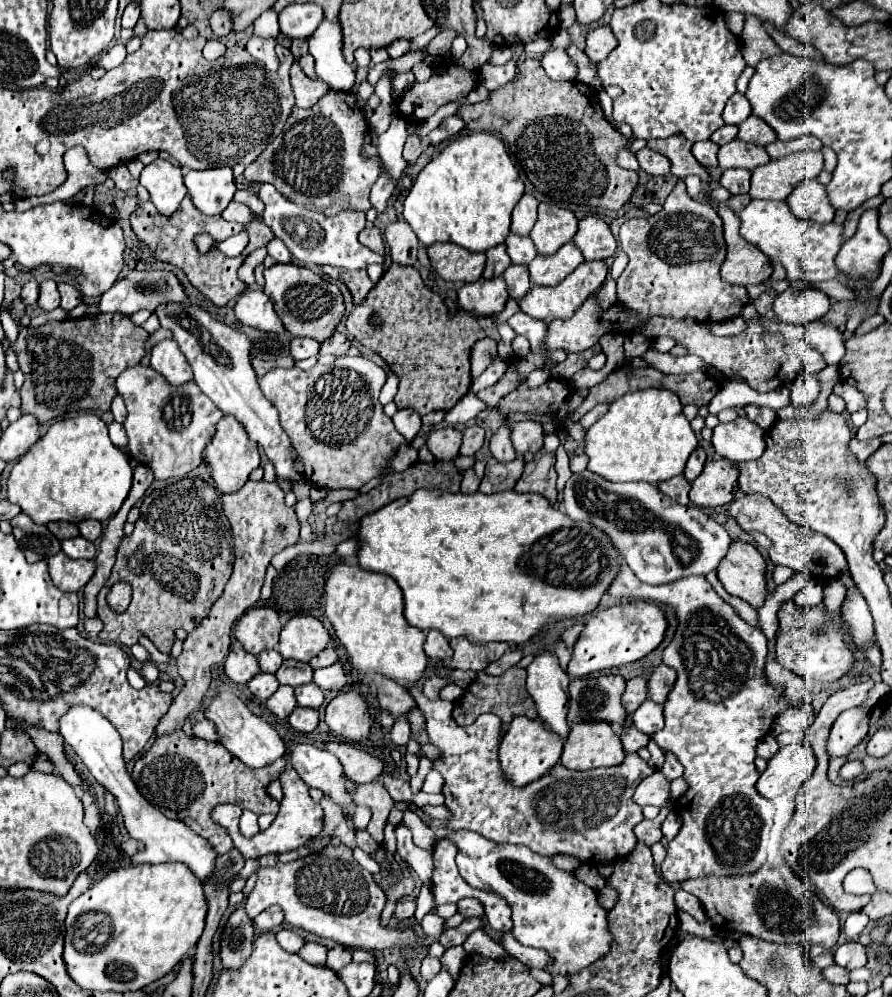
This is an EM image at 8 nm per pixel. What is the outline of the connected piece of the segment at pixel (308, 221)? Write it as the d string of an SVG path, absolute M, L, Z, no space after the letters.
M264 183L260 187L258 197L266 205L262 219L264 223L274 231L278 239L286 243L290 249L292 257L298 259L300 263L310 263L310 265L336 265L336 267L346 267L346 269L366 269L368 263L384 263L382 255L376 255L368 247L364 247L358 241L358 233L366 225L366 215L364 213L340 213L336 217L326 217L316 211L302 209L294 203L290 203L284 195L276 191L274 185Z

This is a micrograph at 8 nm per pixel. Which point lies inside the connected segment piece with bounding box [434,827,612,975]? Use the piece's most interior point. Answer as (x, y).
(550, 909)

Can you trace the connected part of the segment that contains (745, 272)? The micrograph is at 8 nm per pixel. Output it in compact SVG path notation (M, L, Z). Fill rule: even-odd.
M720 205L718 213L724 221L724 239L728 247L726 261L722 263L720 269L722 279L728 281L730 285L742 285L742 287L764 283L774 271L772 263L764 253L760 253L756 247L752 247L738 235L740 221L732 209Z

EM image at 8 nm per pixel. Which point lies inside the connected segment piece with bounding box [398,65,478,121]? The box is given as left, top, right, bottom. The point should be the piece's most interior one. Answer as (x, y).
(421, 101)

